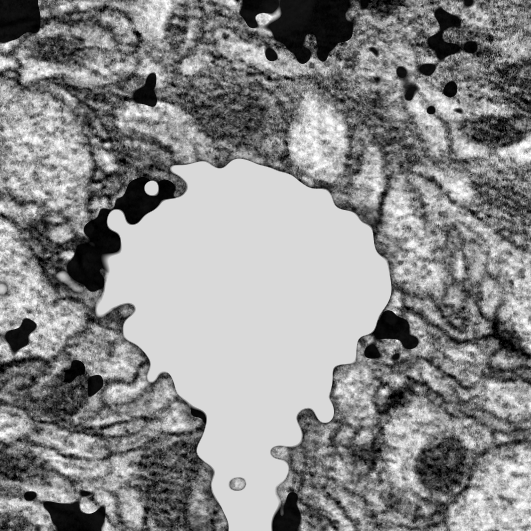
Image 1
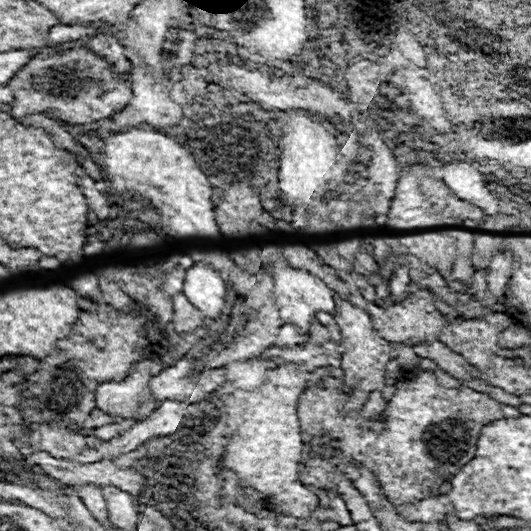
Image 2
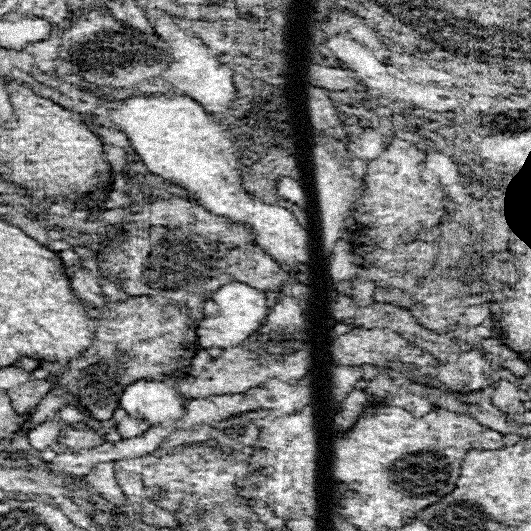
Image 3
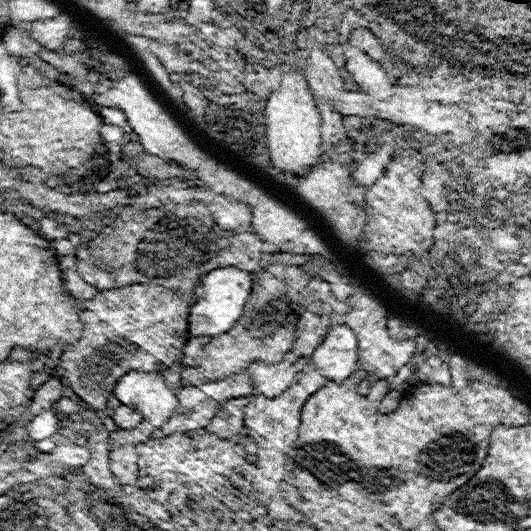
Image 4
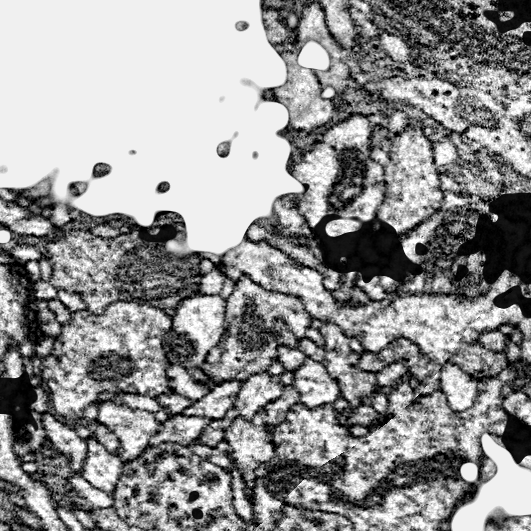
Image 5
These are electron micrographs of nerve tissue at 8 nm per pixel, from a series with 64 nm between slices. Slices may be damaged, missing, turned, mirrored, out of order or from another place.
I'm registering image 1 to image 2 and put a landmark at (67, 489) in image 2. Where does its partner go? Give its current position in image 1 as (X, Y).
(76, 485)

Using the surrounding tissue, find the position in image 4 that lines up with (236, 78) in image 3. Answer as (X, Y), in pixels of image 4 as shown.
(187, 98)

